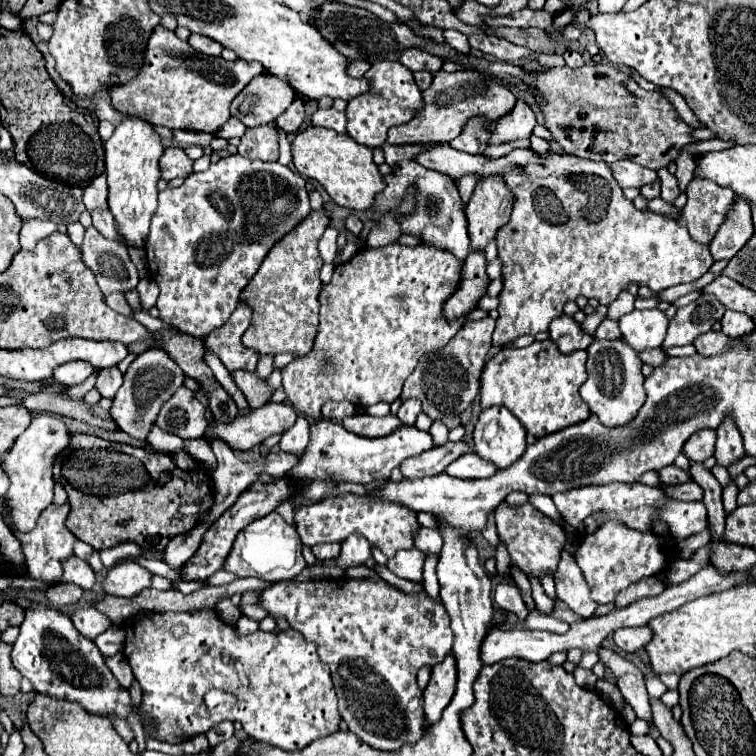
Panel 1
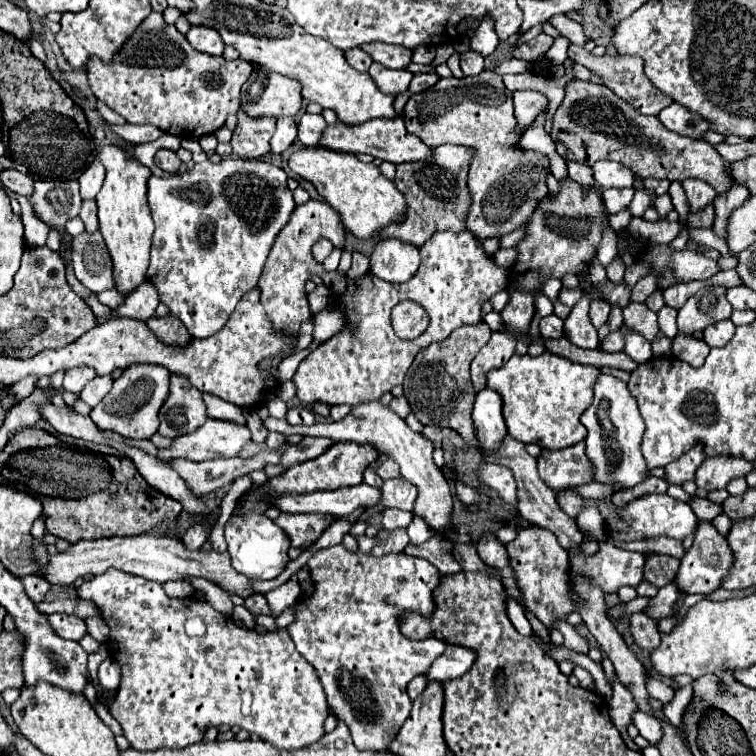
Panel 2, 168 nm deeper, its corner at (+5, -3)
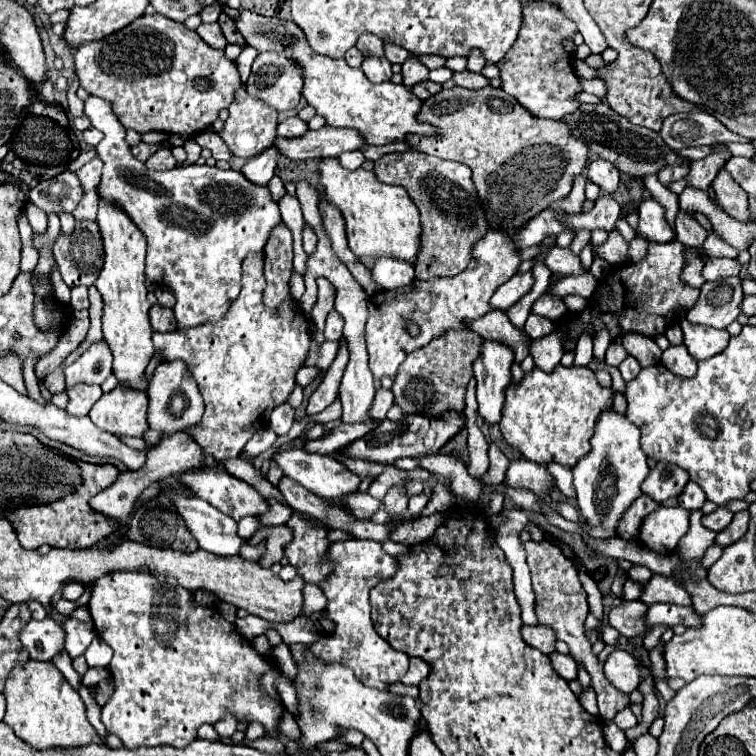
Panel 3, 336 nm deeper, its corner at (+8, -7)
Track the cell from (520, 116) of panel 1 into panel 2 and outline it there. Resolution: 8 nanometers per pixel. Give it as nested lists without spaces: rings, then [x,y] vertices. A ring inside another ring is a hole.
[[[523,89],[515,91],[515,115],[519,119],[519,127],[527,127],[535,121],[535,117],[543,111],[547,111],[549,101],[543,93]]]

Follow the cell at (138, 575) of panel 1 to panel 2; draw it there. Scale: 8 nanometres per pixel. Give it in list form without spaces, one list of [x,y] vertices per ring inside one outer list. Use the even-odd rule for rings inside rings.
[[[105,571],[101,577],[91,577],[81,585],[81,589],[77,589],[77,595],[93,601],[111,629],[107,647],[121,667],[121,683],[117,695],[109,703],[109,713],[123,727],[123,735],[131,747],[139,751],[161,747],[183,749],[201,741],[205,727],[221,723],[243,727],[279,749],[299,749],[323,737],[323,721],[329,715],[325,703],[327,699],[315,669],[297,655],[287,629],[259,635],[253,629],[239,627],[231,615],[215,611],[207,601],[199,601],[195,597],[171,599],[159,583],[121,571]],[[191,617],[201,617],[205,621],[205,635],[189,637],[185,633],[185,621]],[[245,689],[253,691],[251,717],[241,713],[241,693]]]

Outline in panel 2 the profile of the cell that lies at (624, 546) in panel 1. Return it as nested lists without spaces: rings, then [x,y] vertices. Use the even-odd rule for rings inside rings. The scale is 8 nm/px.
[[[601,543],[599,547],[601,551],[591,555],[587,565],[589,577],[595,585],[599,585],[599,589],[603,589],[603,593],[617,593],[623,585],[637,587],[641,583],[645,565],[643,553],[625,551],[609,543]]]

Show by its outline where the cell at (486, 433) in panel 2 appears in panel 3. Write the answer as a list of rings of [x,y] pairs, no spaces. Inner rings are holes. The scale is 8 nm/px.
[[[484,341],[482,355],[474,363],[474,375],[478,381],[478,415],[488,425],[496,425],[502,417],[504,389],[512,381],[512,361],[514,353],[510,347],[498,341]]]

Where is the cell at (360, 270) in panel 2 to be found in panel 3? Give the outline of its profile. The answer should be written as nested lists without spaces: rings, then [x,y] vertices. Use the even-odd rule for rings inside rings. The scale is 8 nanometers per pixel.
[[[340,339],[340,349],[338,349],[338,355],[336,355],[334,363],[326,369],[322,383],[318,385],[318,389],[308,399],[308,407],[306,407],[308,415],[320,413],[334,399],[338,399],[338,385],[340,385],[340,379],[344,375],[342,371],[344,371],[346,365],[348,365],[348,345],[344,343],[344,339]]]

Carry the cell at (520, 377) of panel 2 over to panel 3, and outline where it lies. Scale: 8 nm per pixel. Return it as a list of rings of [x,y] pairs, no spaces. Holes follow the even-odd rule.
[[[556,365],[552,373],[546,373],[538,367],[534,367],[530,373],[524,373],[520,383],[510,383],[506,389],[506,403],[502,409],[502,421],[500,431],[508,445],[516,447],[526,459],[534,463],[562,463],[574,467],[574,463],[590,451],[590,437],[594,423],[598,415],[604,409],[612,407],[612,391],[606,387],[600,387],[596,381],[596,375],[588,367],[562,367]]]

